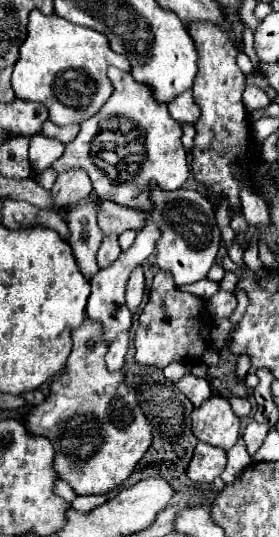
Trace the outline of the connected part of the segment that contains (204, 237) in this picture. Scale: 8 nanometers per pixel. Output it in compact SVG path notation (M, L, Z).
M156 182L148 184L148 200L152 204L152 210L138 212L144 216L144 224L154 222L160 228L160 238L156 242L158 266L172 272L178 286L206 278L220 248L220 228L216 224L216 212L210 200L200 192L188 188L160 190Z

